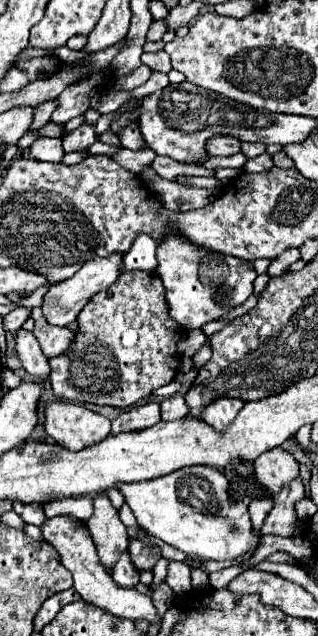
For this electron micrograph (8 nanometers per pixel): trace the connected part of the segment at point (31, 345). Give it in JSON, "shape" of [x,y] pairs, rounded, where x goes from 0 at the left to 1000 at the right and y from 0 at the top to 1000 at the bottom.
{"shape":[[[75,517],[57,520],[50,552],[57,552],[57,564],[69,568],[69,577],[82,580],[82,586],[107,590],[119,599],[138,599],[151,593],[157,586],[151,564],[138,561],[113,530],[94,520],[75,520]]]}

